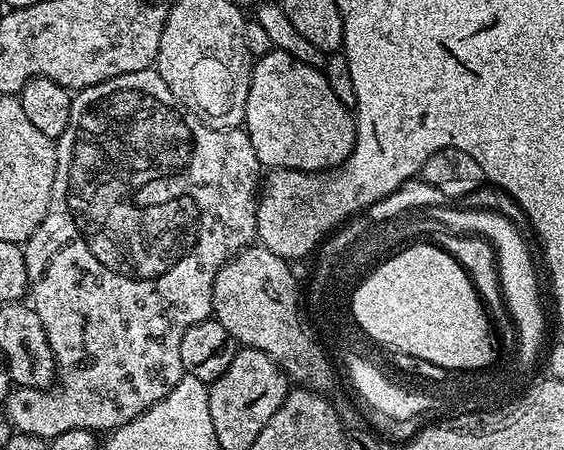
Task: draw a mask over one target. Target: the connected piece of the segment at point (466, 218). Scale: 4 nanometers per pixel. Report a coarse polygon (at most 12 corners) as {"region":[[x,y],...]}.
{"region":[[495,211],[443,216],[481,237],[531,345],[547,330],[537,268],[515,225]]}

